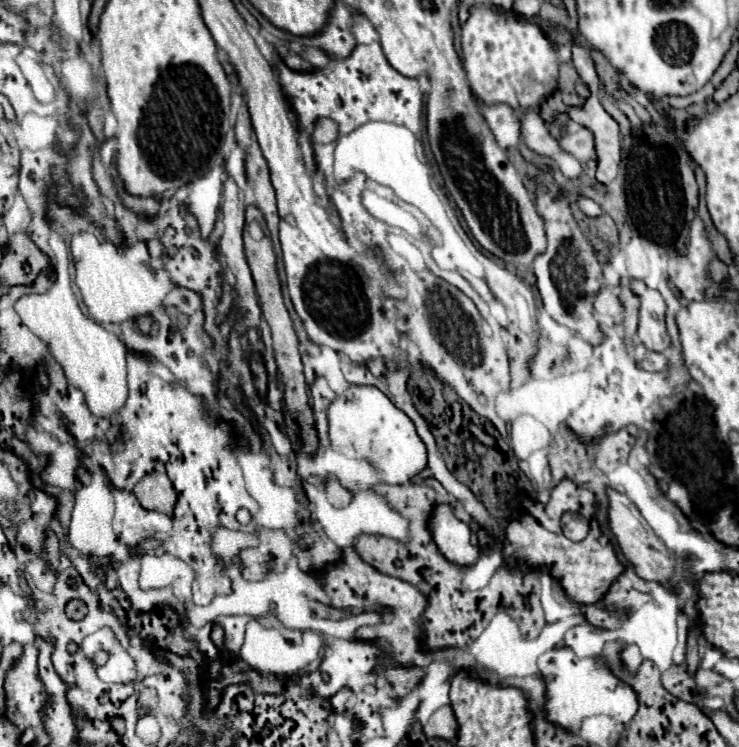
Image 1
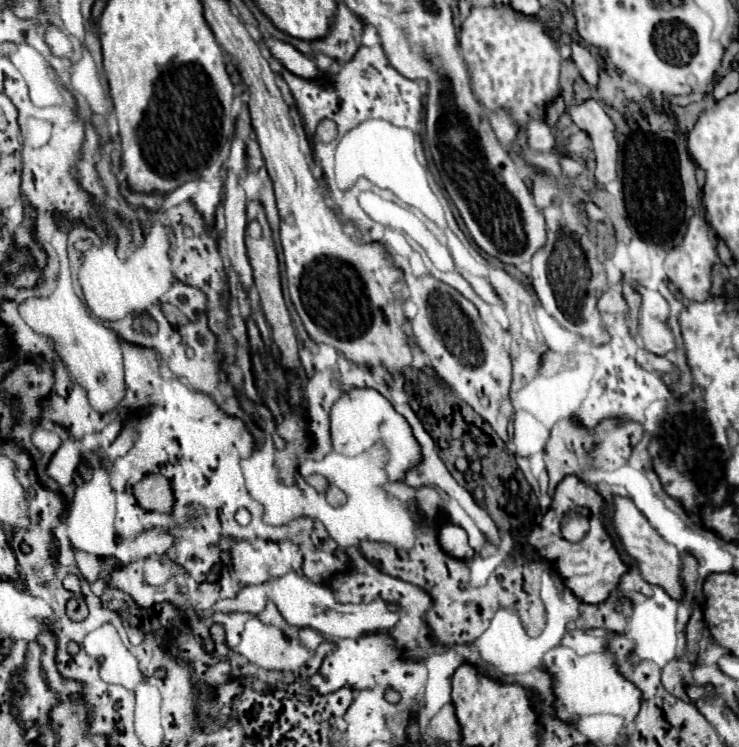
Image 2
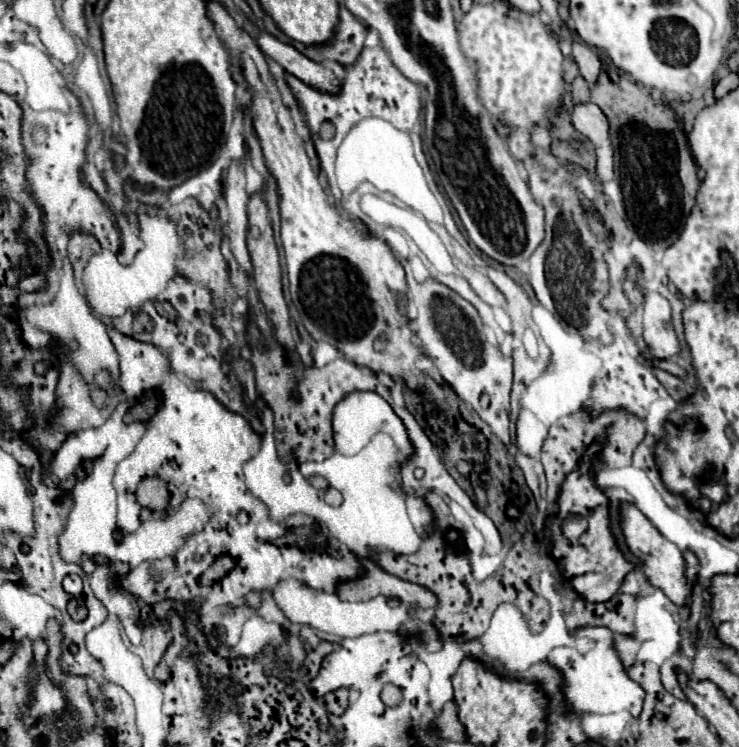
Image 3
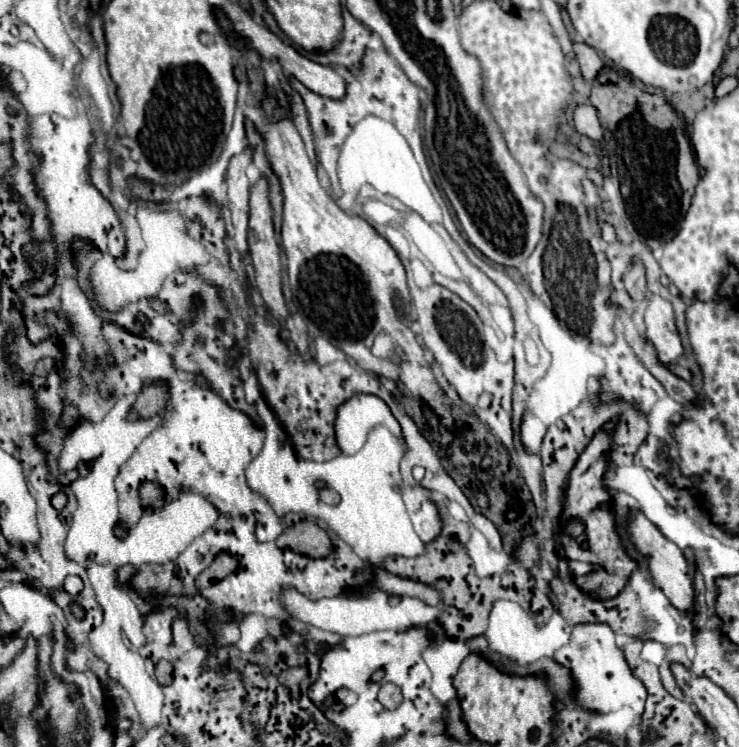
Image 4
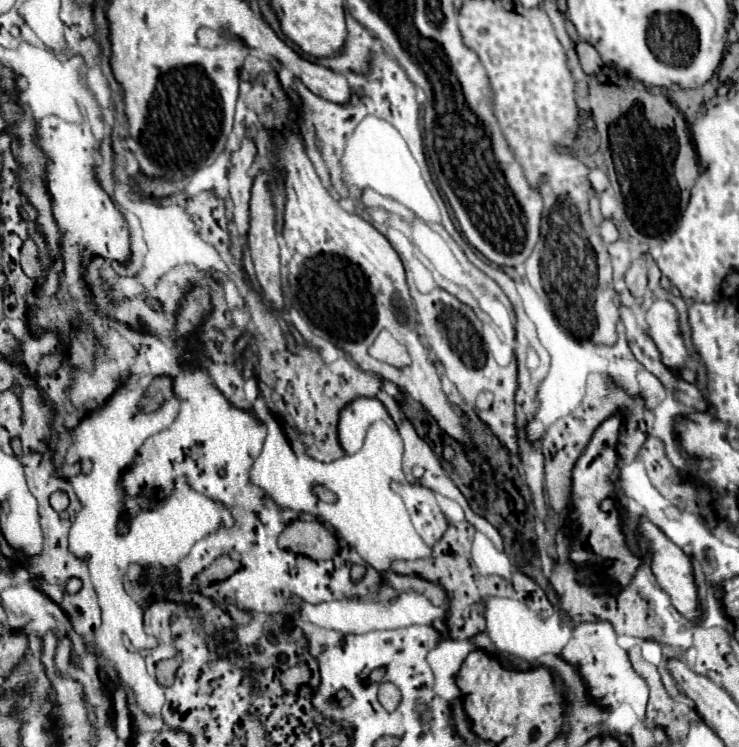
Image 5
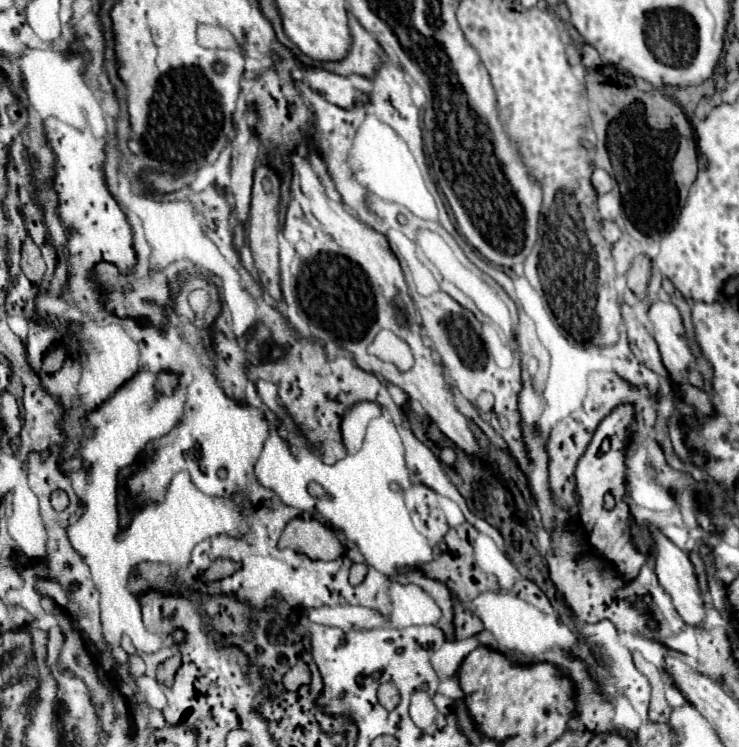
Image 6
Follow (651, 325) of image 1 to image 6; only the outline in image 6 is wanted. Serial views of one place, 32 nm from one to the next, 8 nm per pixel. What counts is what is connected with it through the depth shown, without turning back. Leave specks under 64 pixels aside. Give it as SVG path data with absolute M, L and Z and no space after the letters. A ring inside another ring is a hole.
M658 300L650 306L648 318L652 322L652 336L662 354L662 362L670 372L670 380L674 384L686 382L686 370L688 364L694 362L694 356L686 344L678 308L672 302Z

